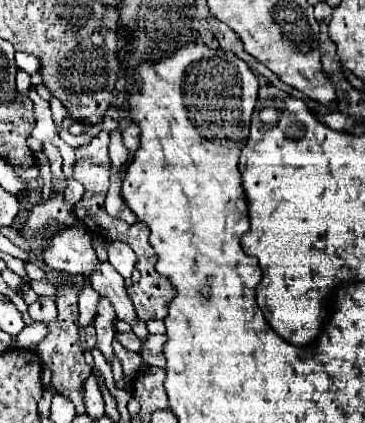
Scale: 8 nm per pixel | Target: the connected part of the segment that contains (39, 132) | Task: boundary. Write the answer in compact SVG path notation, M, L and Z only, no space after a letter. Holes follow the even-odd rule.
M35 98L33 100L35 104L35 128L31 132L33 138L37 138L39 142L51 142L59 138L59 134L55 132L55 122L53 122L53 116L51 116L51 106L47 100L43 98ZM49 136L55 136L55 138L47 138Z

